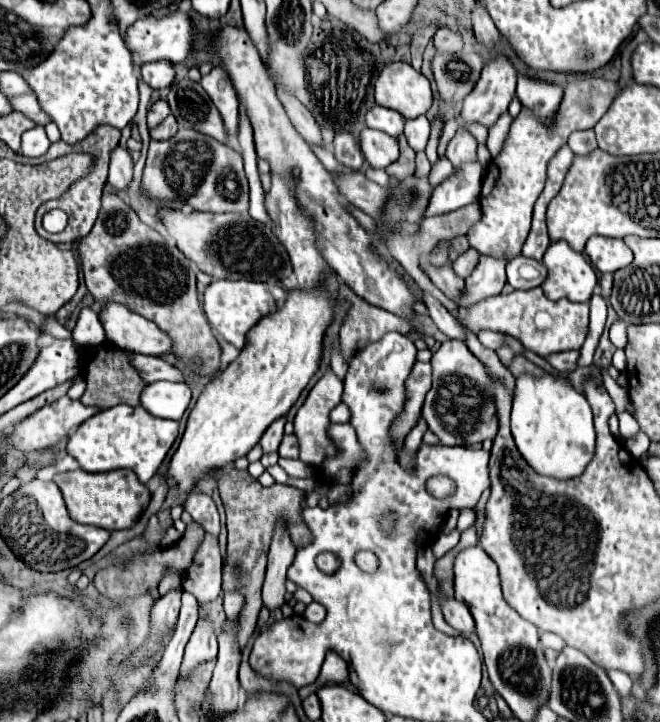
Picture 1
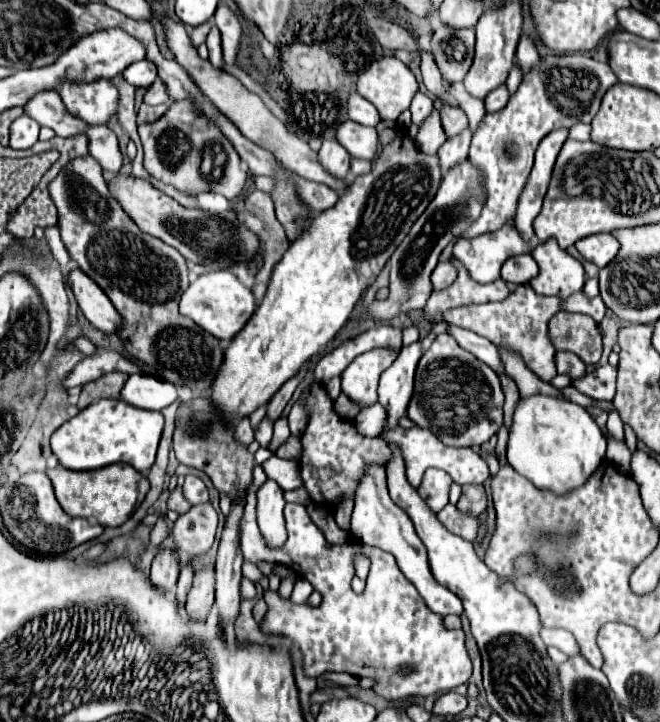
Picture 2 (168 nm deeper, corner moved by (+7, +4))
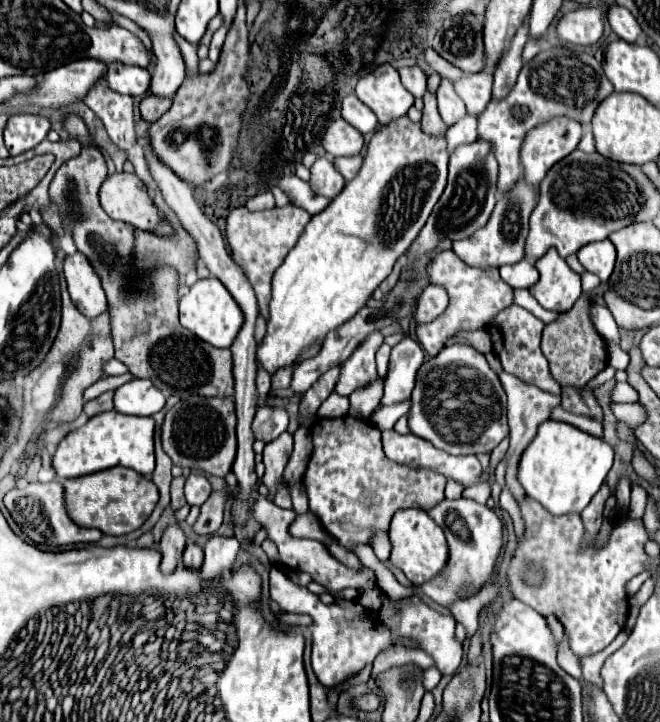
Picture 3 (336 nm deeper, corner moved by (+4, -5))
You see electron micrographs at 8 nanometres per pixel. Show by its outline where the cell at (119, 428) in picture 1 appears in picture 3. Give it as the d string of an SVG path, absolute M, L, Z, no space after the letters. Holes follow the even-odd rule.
M106 411L90 417L86 425L70 431L58 445L52 461L60 481L104 471L116 465L130 467L146 477L154 471L154 419Z

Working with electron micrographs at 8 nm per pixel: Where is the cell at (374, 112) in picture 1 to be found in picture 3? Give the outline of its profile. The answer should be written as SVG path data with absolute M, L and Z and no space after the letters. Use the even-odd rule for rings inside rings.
M354 93L346 95L342 99L342 109L340 111L342 111L342 117L352 127L356 127L360 133L370 133L370 131L376 131L376 127L378 127L376 115Z

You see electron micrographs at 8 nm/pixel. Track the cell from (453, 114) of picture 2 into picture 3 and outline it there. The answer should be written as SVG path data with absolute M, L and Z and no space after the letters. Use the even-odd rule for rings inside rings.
M442 77L438 91L436 91L436 97L438 97L438 111L440 111L446 125L454 125L458 119L462 119L466 115L464 101L456 95L452 81Z

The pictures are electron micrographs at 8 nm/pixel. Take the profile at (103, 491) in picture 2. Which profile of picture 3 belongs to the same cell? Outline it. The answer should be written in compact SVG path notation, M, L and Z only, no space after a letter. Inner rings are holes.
M120 465L92 475L68 479L64 483L64 489L68 515L76 519L80 527L94 527L104 535L126 535L130 531L136 531L158 503L156 485L144 475Z

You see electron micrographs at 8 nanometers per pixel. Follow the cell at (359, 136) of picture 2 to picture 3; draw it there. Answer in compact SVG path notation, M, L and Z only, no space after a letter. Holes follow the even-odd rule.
M336 117L324 131L322 147L332 157L342 157L342 155L350 157L360 153L360 149L364 147L364 139L360 131L356 131L350 123L346 123L342 117Z

